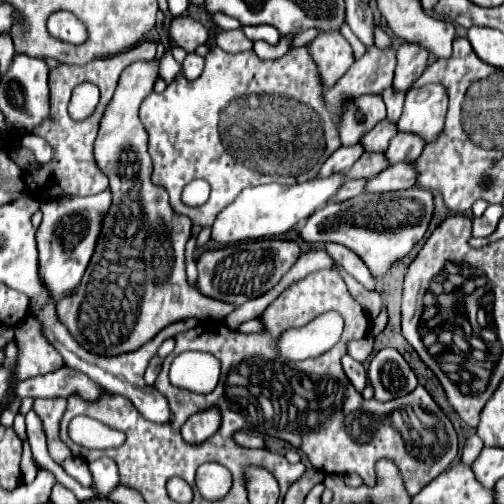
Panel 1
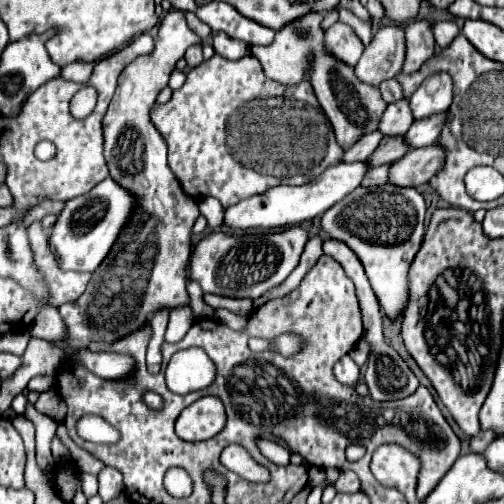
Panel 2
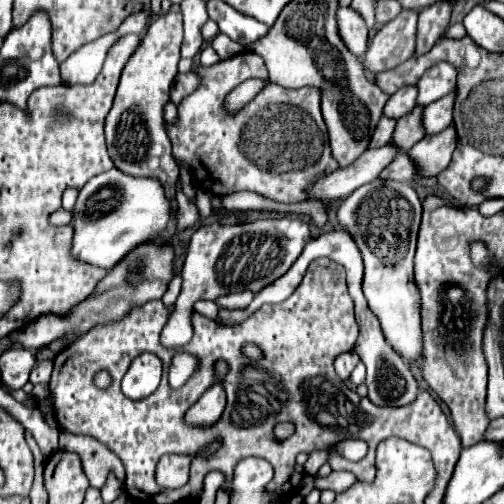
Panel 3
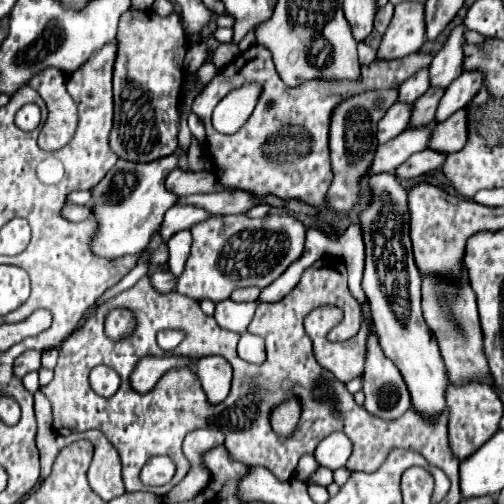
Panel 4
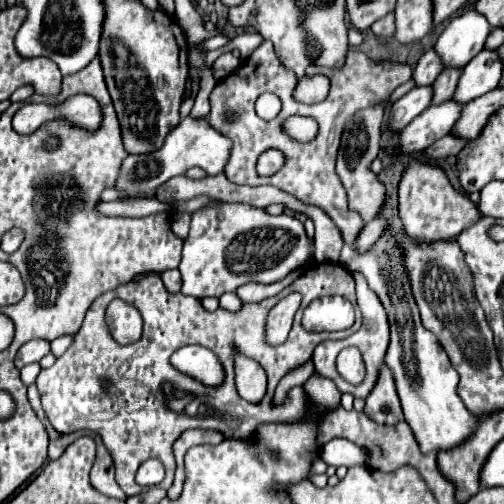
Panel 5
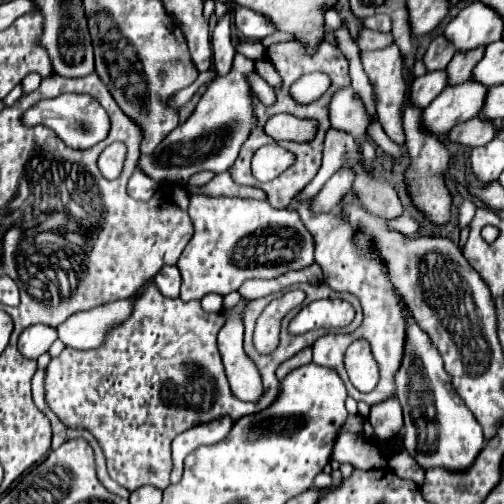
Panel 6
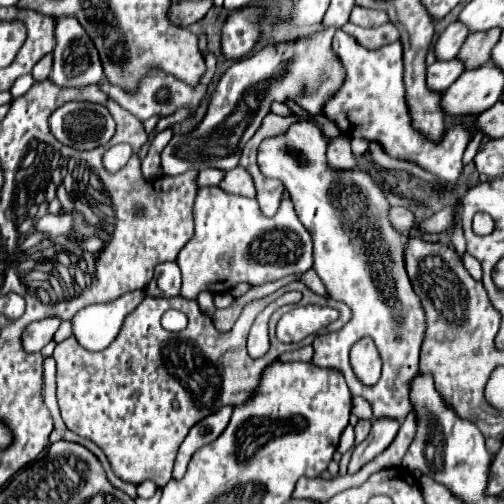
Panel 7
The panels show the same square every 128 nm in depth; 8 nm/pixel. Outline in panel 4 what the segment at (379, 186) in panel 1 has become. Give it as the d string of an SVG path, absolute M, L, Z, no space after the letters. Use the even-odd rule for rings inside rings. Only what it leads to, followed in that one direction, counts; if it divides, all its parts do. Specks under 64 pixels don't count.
M462 108L434 128L428 146L432 150L452 154L462 150L466 146L466 140L468 140L468 108Z

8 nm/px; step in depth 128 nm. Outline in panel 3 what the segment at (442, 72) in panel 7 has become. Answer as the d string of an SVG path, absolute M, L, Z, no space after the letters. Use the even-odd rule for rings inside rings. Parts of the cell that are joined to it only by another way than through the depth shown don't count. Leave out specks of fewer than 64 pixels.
M382 116L380 122L378 122L378 126L376 126L376 130L374 130L374 134L372 134L372 140L370 140L368 148L380 148L380 146L388 144L390 138L392 138L394 128L396 128L396 120Z

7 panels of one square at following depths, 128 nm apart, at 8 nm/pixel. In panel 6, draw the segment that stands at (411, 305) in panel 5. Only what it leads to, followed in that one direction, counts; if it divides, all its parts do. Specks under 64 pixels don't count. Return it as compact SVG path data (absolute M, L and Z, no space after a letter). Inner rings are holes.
M408 318L406 352L396 374L396 390L406 422L404 446L408 442L406 450L420 464L420 468L428 470L440 466L448 468L448 472L464 472L464 468L470 468L472 460L476 460L484 448L482 428L450 386L450 378L444 372L444 362L430 346L430 338L412 318Z

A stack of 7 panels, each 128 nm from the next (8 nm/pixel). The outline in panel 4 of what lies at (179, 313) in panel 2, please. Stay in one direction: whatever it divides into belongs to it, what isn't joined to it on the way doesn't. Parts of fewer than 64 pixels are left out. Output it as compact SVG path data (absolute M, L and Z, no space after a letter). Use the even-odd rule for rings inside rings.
M236 214L236 216L212 216L204 222L194 224L192 228L192 250L186 260L184 272L178 278L176 290L184 296L190 296L194 300L212 300L220 302L224 298L230 298L232 290L244 288L244 286L258 286L266 288L272 284L282 272L300 258L302 248L304 248L304 234L306 228L300 220L296 220L292 214L270 214L264 218L248 218L246 214ZM165 330L160 331L160 334L158 334L158 344L160 344L164 350L172 350L172 348L176 348L180 342L182 342L182 334L180 334L179 330Z

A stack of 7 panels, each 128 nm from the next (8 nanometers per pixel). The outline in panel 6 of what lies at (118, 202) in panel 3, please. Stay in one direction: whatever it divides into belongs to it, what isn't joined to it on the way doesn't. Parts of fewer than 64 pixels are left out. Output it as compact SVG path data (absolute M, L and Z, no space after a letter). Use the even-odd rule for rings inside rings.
M238 52L234 56L230 72L226 76L218 76L208 84L194 114L182 126L174 128L154 154L140 156L138 166L150 178L162 184L186 184L192 174L202 170L212 170L216 174L226 172L236 162L236 156L242 144L248 140L250 132L258 126L254 114L254 92L248 80L248 74L252 72L256 72L254 60Z

